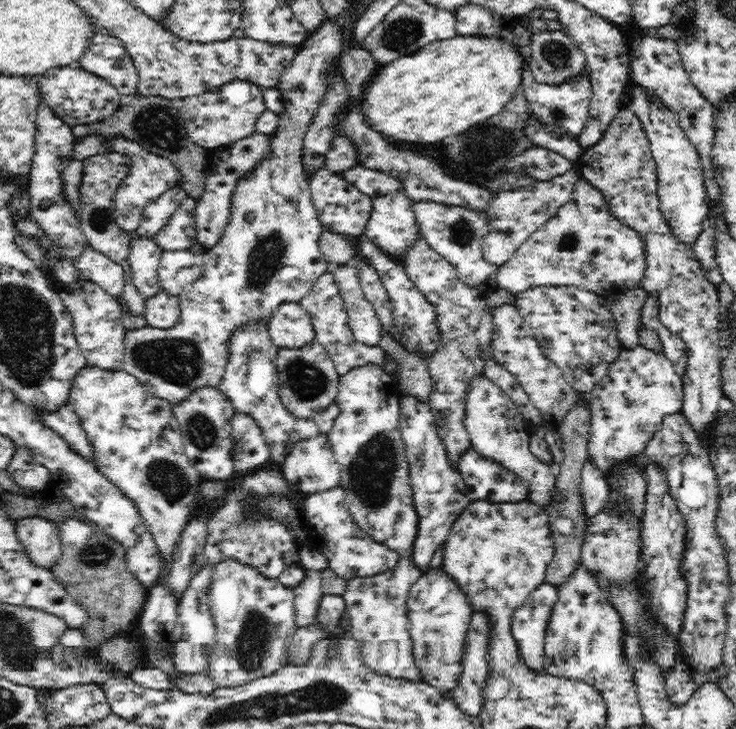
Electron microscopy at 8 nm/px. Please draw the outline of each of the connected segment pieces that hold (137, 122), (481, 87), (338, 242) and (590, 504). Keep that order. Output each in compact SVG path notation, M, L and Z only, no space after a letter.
M139 93L124 95L119 110L110 118L94 124L72 126L72 134L77 139L86 135L102 135L106 139L122 137L140 143L148 152L168 158L179 170L179 186L188 197L198 200L206 190L205 164L207 149L194 144L185 130L176 100L160 96L142 96Z
M456 35L447 41L432 42L416 50L416 53L398 58L378 70L370 86L366 86L366 98L362 102L363 116L368 118L370 128L380 132L386 140L434 144L448 136L458 136L472 124L484 122L498 114L504 104L512 100L517 88L529 81L528 55L522 53L519 46L500 37Z
M325 230L319 238L319 249L326 262L333 266L349 264L358 253L355 243L345 235Z
M590 461L584 463L581 472L581 495L584 514L588 520L598 514L608 501L609 486L606 472Z

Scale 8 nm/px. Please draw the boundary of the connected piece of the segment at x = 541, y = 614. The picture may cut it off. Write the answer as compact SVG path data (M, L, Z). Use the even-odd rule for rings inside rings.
M544 582L530 594L522 606L513 611L511 633L514 634L515 641L519 643L519 654L522 654L524 663L528 664L532 671L543 670L546 629L556 602L557 588Z

